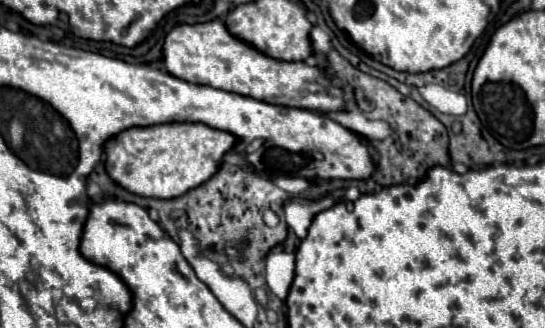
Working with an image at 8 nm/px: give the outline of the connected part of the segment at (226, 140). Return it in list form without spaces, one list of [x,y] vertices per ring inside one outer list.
[[[156,124],[148,128],[128,128],[112,136],[104,144],[104,154],[106,154],[104,168],[116,184],[120,184],[124,190],[132,194],[148,198],[176,198],[186,194],[186,190],[192,190],[194,186],[206,182],[206,178],[210,178],[210,174],[218,170],[218,162],[226,152],[232,150],[234,144],[236,138],[232,134],[214,130],[206,124]]]

